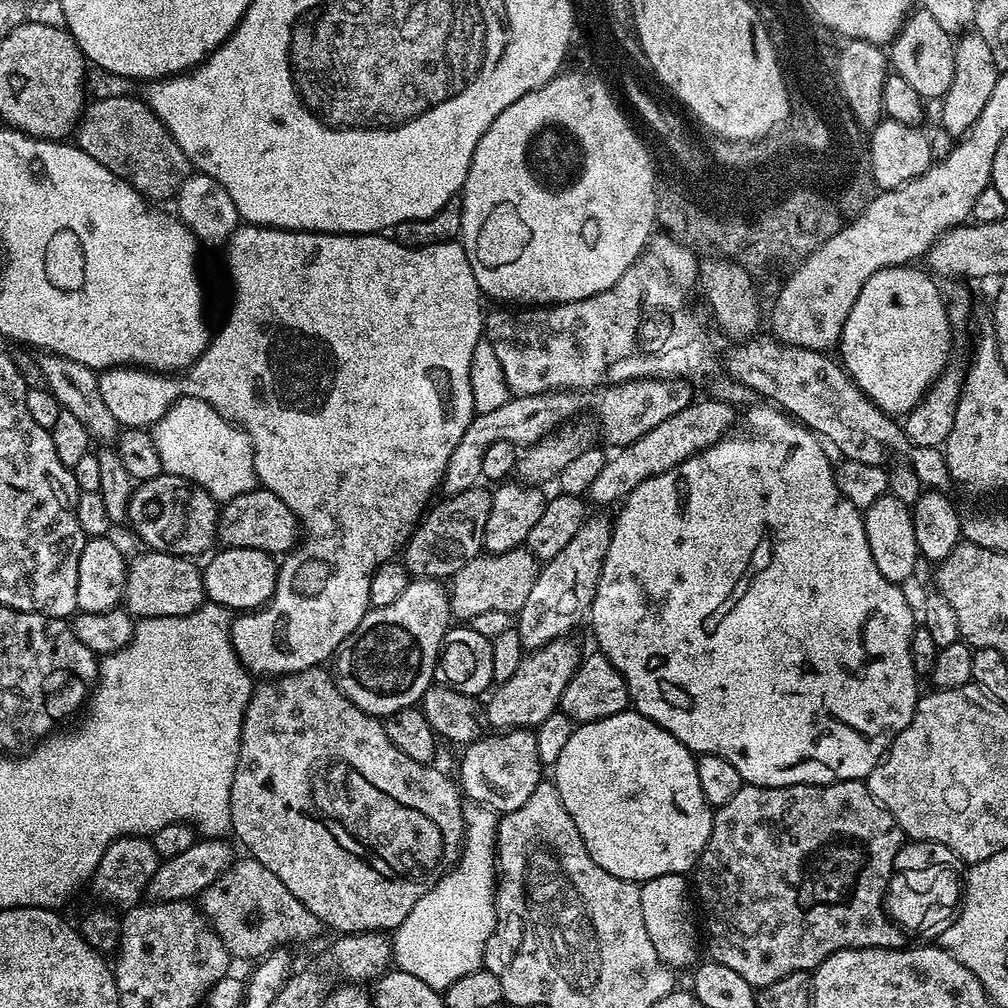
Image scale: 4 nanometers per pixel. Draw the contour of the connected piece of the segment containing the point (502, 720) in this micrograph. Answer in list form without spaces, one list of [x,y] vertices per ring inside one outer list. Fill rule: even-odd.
[[[572,638],[555,640],[540,649],[529,651],[518,666],[514,678],[499,685],[487,697],[489,698],[488,712],[486,708],[487,723],[489,720],[496,730],[535,729],[543,720],[550,718],[552,712],[559,709],[562,694],[570,678],[576,673],[576,667],[580,665],[581,659],[582,651],[580,652],[579,646]]]

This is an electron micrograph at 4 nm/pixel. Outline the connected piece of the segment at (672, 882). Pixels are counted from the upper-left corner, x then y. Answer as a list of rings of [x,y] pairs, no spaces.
[[[679,872],[662,874],[640,884],[642,918],[646,918],[646,934],[650,934],[650,942],[654,942],[654,950],[658,950],[660,961],[673,970],[684,968],[688,963],[691,965],[697,959],[695,956],[698,924],[697,921],[696,924],[692,921],[692,908],[688,905],[688,896],[690,900],[689,877]]]

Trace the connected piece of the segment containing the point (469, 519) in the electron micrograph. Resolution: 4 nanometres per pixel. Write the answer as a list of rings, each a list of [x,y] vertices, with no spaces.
[[[474,486],[462,494],[448,496],[444,500],[423,517],[403,545],[402,562],[408,567],[409,577],[444,582],[455,576],[458,570],[462,570],[466,562],[481,555],[486,518],[490,518],[492,492],[484,489],[484,486]]]

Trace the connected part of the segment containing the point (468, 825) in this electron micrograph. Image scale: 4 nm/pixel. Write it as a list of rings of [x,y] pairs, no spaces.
[[[465,803],[464,846],[456,867],[414,902],[414,910],[394,930],[392,953],[399,971],[422,978],[426,986],[446,990],[458,978],[481,971],[488,939],[496,929],[497,813],[482,804]]]

